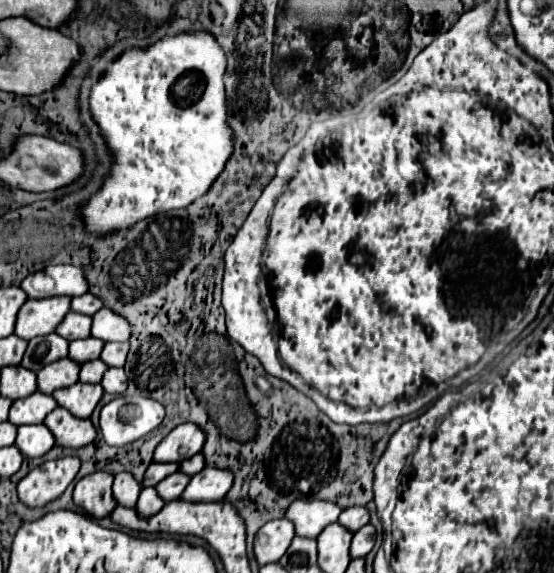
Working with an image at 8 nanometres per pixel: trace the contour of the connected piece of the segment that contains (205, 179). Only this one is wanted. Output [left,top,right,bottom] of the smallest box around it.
[81,32,234,236]

